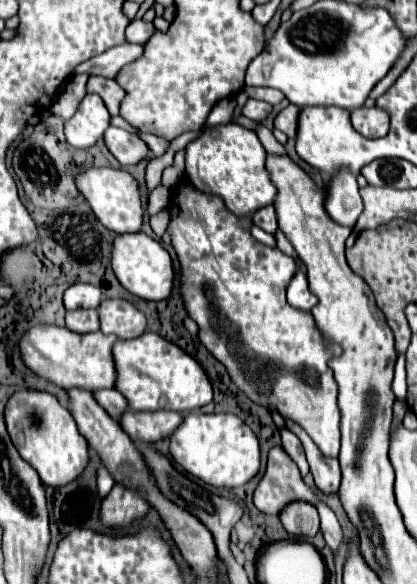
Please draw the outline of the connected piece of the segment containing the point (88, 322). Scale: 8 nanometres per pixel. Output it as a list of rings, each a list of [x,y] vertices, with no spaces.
[[[73,310],[67,312],[65,316],[67,328],[79,334],[87,334],[87,332],[97,332],[99,330],[99,314],[97,310]]]

